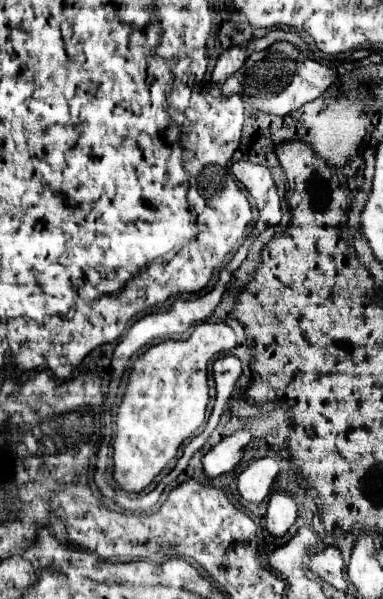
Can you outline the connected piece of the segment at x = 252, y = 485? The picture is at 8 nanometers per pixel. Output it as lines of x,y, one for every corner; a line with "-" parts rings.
270,450
264,458
248,464
240,476
238,476
238,492
248,502
262,502
274,484
274,478
278,476
280,460
274,450

